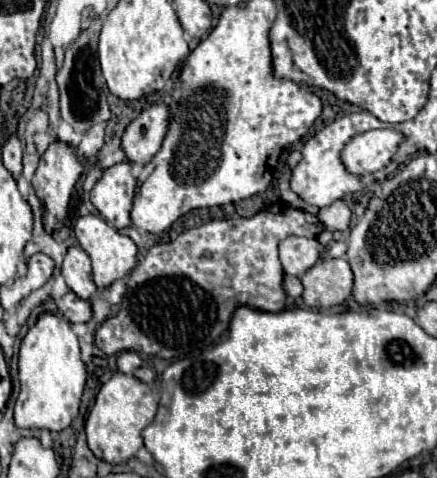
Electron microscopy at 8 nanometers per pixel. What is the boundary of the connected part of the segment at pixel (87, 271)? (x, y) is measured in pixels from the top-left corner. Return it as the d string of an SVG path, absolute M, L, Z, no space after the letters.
M74 244L68 248L62 268L60 268L68 288L76 292L82 300L90 300L90 296L98 290L92 280L92 266L88 254L82 250L80 244Z

